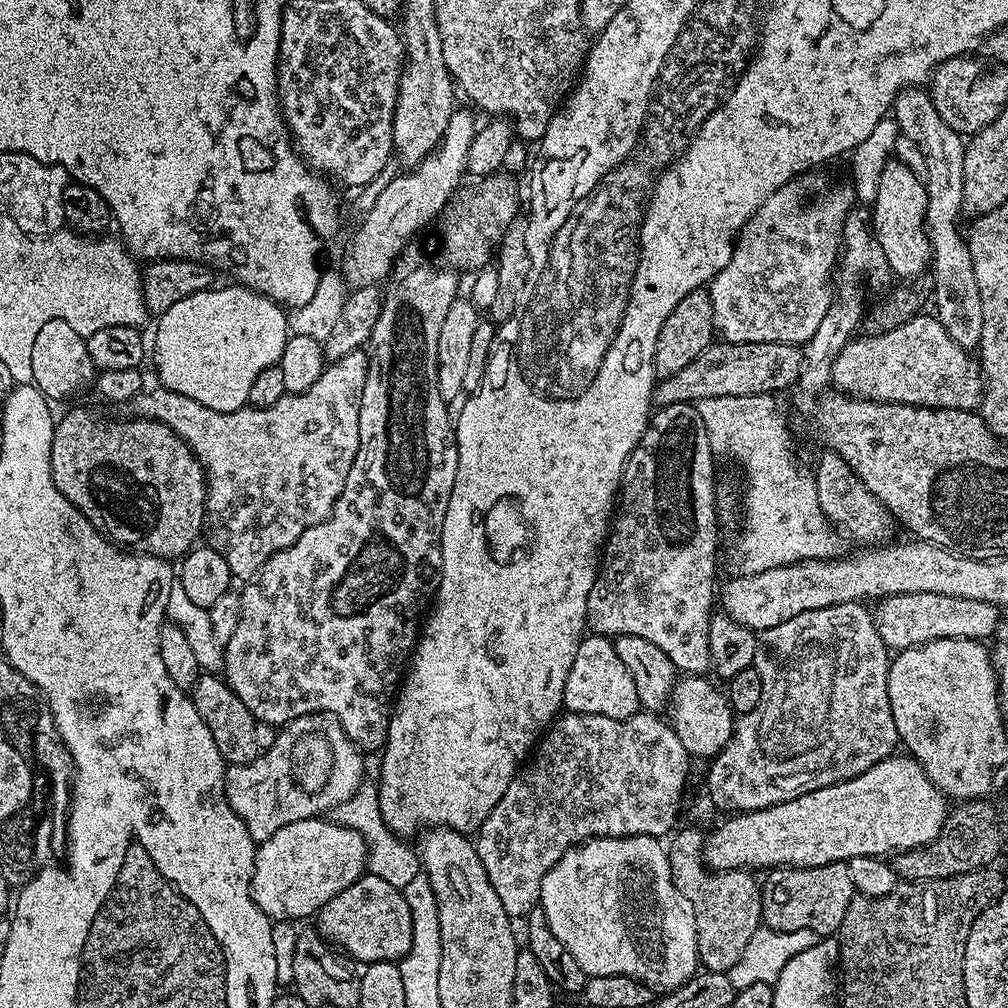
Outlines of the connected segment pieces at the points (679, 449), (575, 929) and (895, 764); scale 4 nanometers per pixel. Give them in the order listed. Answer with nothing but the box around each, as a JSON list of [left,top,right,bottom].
[[587,403,718,674],[538,836,701,993],[704,754,949,872]]

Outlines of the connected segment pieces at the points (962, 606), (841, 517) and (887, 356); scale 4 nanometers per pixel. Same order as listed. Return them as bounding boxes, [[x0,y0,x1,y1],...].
[[874,594,1001,650],[814,450,894,546],[831,314,985,412]]

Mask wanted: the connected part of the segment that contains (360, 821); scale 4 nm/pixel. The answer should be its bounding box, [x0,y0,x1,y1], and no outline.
[334,782,422,889]

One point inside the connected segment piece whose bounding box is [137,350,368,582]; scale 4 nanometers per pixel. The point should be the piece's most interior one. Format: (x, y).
(273, 472)

